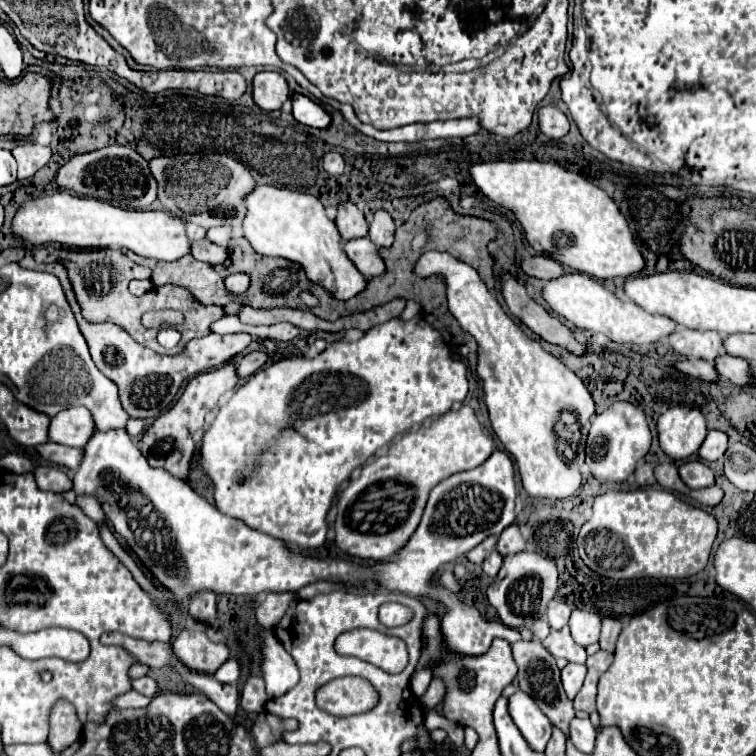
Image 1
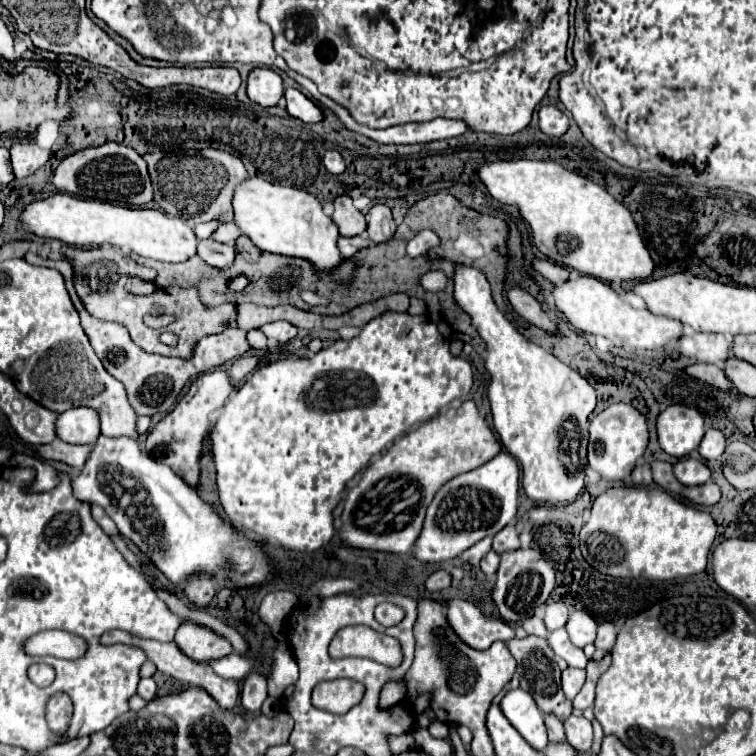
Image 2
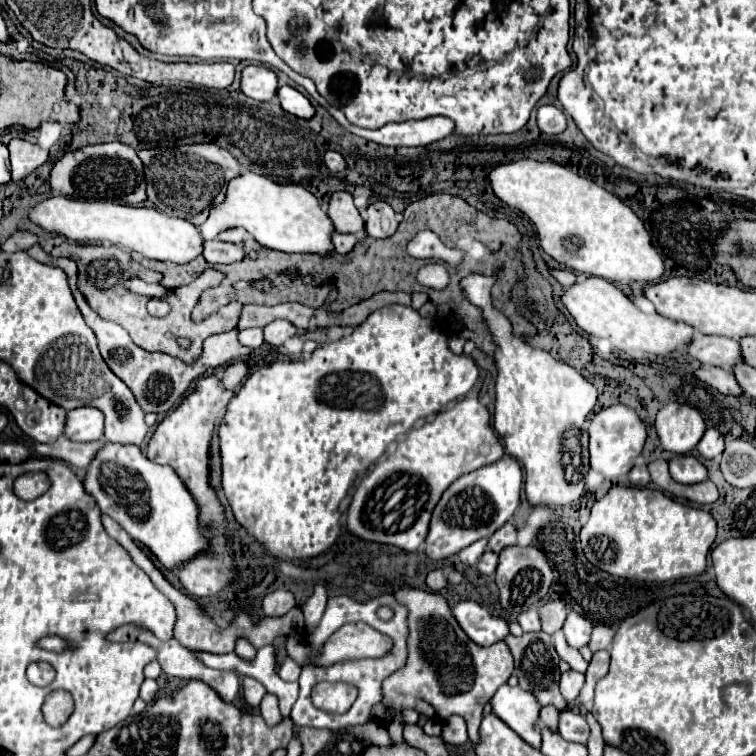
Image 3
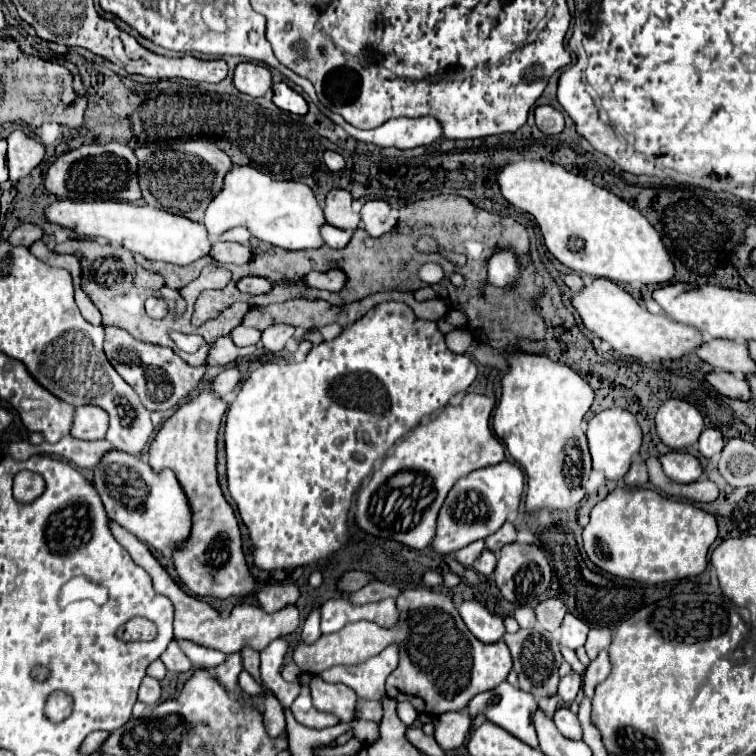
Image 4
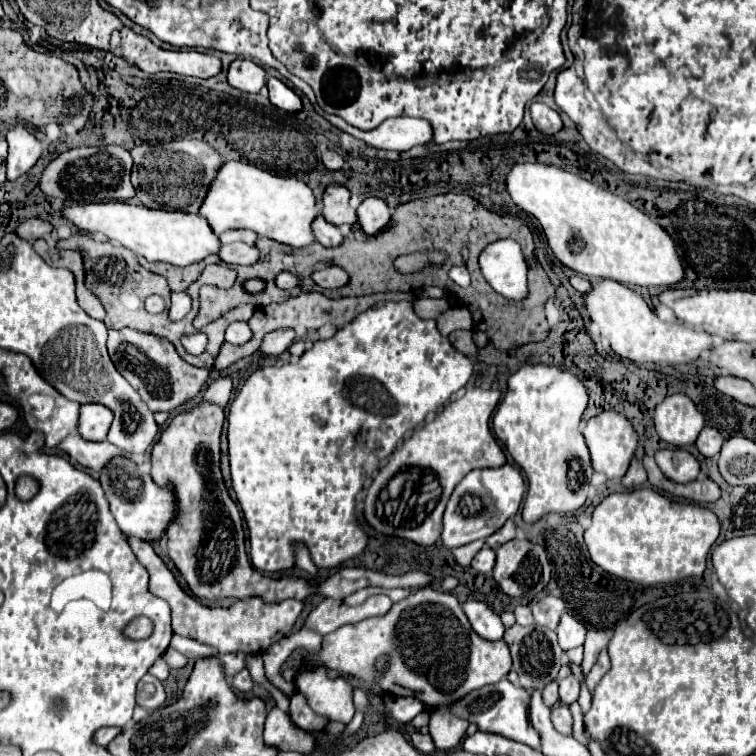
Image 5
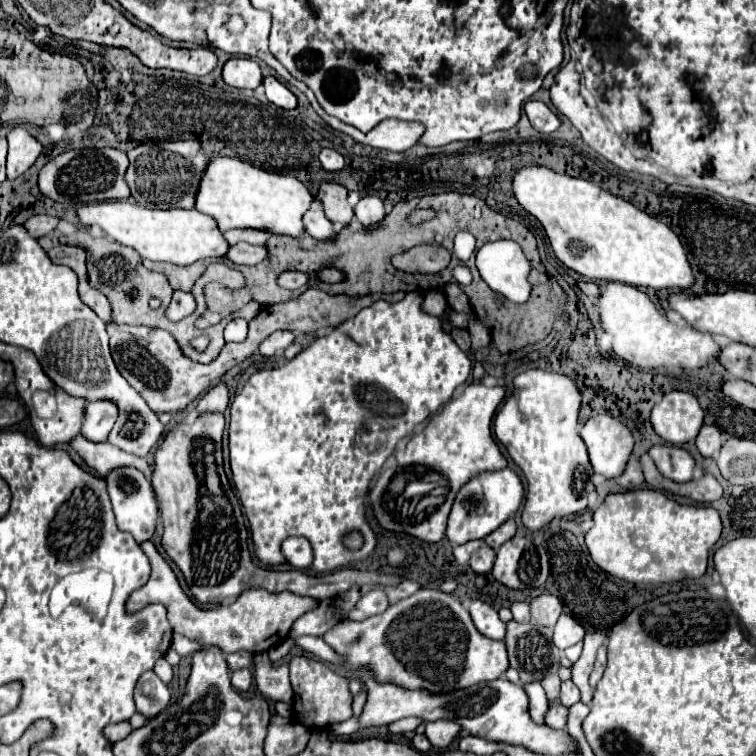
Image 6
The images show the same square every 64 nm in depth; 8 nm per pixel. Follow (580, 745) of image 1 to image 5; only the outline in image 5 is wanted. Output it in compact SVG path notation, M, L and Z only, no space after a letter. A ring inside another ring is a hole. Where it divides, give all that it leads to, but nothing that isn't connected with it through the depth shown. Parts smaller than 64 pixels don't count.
M556 704L556 708L552 708L552 724L558 732L566 734L566 736L572 736L572 714L568 710L568 706L564 704Z

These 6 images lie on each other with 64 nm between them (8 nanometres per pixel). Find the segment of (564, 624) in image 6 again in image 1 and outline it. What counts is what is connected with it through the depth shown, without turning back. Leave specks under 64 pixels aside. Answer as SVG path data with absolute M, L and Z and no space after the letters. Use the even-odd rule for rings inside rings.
M574 610L572 612L570 630L572 630L572 638L580 646L588 646L588 644L598 642L600 626L602 626L602 618L598 612L588 612L588 610Z

